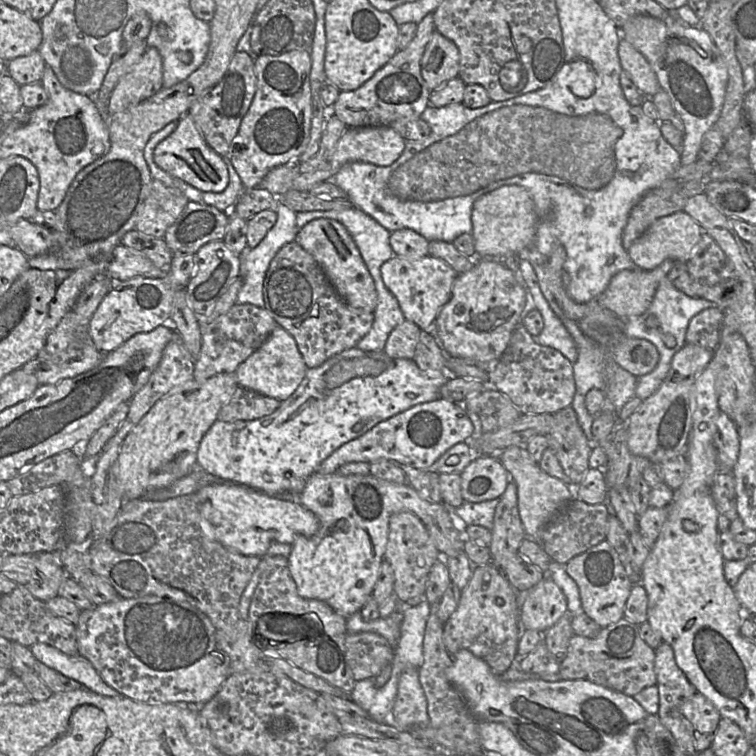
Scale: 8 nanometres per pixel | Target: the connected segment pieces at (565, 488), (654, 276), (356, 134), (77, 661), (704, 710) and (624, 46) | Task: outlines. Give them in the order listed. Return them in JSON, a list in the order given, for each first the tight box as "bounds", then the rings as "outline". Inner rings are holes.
[{"bounds":[499,445,577,541],"outline":[[[512,445],[502,451],[499,459],[510,474],[511,481],[517,487],[518,511],[526,535],[528,538],[539,541],[543,528],[552,517],[567,502],[575,498],[577,486],[567,484],[543,472],[538,464],[532,460],[525,446]]]},{"bounds":[597,259,676,318],"outline":[[[666,259],[651,271],[622,270],[612,277],[597,301],[619,318],[641,315],[653,300],[660,281],[675,264],[676,261]]]},{"bounds":[291,126,406,191],"outline":[[[365,126],[347,128],[325,164],[320,165],[313,171],[301,174],[292,183],[291,190],[310,191],[319,183],[326,182],[339,169],[349,162],[367,162],[377,166],[389,166],[402,154],[406,140],[391,126]]]},{"bounds":[30,643,121,697],"outline":[[[43,643],[32,645],[30,650],[39,662],[79,682],[87,689],[99,695],[107,697],[121,695],[117,690],[109,686],[101,678],[92,663],[80,654],[67,655]]]},{"bounds":[670,693,722,753],"outline":[[[696,693],[678,708],[670,711],[671,717],[680,714],[693,726],[696,753],[709,748],[722,719],[712,702],[704,695]]]},{"bounds":[618,37,662,96],"outline":[[[623,37],[618,45],[618,56],[623,72],[645,96],[653,96],[662,90],[647,59]]]}]

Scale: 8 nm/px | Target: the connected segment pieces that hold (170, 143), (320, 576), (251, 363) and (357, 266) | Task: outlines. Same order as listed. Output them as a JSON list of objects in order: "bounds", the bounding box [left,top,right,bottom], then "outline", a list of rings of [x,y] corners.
[{"bounds":[153,114,229,193],"outline":[[[188,114],[180,118],[175,130],[156,146],[153,159],[163,171],[201,192],[220,193],[229,184],[229,173],[224,158],[207,145],[199,128]]]},{"bounds":[288,473,448,618],"outline":[[[314,473],[307,480],[300,494],[299,503],[312,511],[319,520],[319,528],[312,536],[298,535],[288,556],[288,566],[298,594],[306,599],[326,602],[345,618],[359,612],[370,598],[385,553],[390,517],[398,512],[415,514],[426,526],[436,522],[442,513],[448,512],[443,503],[422,498],[407,483],[396,484],[368,475],[340,475]]]},{"bounds":[234,326,307,402],"outline":[[[277,326],[262,346],[242,362],[234,373],[239,387],[282,402],[295,392],[307,370],[295,339]]]},{"bounds":[296,218,377,313],"outline":[[[319,218],[302,227],[296,238],[304,250],[313,256],[340,298],[351,308],[367,313],[375,311],[377,291],[361,254],[346,228],[337,220]]]}]

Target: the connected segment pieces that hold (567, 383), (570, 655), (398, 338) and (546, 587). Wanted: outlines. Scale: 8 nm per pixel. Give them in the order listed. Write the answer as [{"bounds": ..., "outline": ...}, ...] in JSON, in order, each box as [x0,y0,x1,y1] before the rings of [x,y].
[{"bounds":[487,325,576,414],"outline":[[[523,325],[515,327],[498,364],[489,373],[488,381],[487,388],[495,388],[507,395],[521,414],[555,413],[571,406],[576,391],[573,363],[560,351],[538,344]]]},{"bounds":[558,618,656,696],"outline":[[[622,618],[603,628],[594,638],[571,637],[565,658],[558,669],[560,680],[584,679],[606,688],[634,696],[656,685],[655,649],[640,636],[639,625]]]},{"bounds":[383,320,420,359],"outline":[[[404,320],[390,333],[383,351],[392,359],[413,359],[420,331],[415,323]]]},{"bounds":[518,576,569,633],"outline":[[[545,576],[529,592],[521,592],[518,607],[523,630],[542,633],[569,613],[564,593],[552,579]]]}]

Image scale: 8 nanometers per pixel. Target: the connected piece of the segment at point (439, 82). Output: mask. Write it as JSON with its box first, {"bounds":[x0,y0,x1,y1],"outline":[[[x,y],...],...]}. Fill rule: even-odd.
{"bounds":[421,30,460,91],"outline":[[[435,30],[421,59],[421,76],[431,91],[458,77],[460,53],[457,46]]]}

